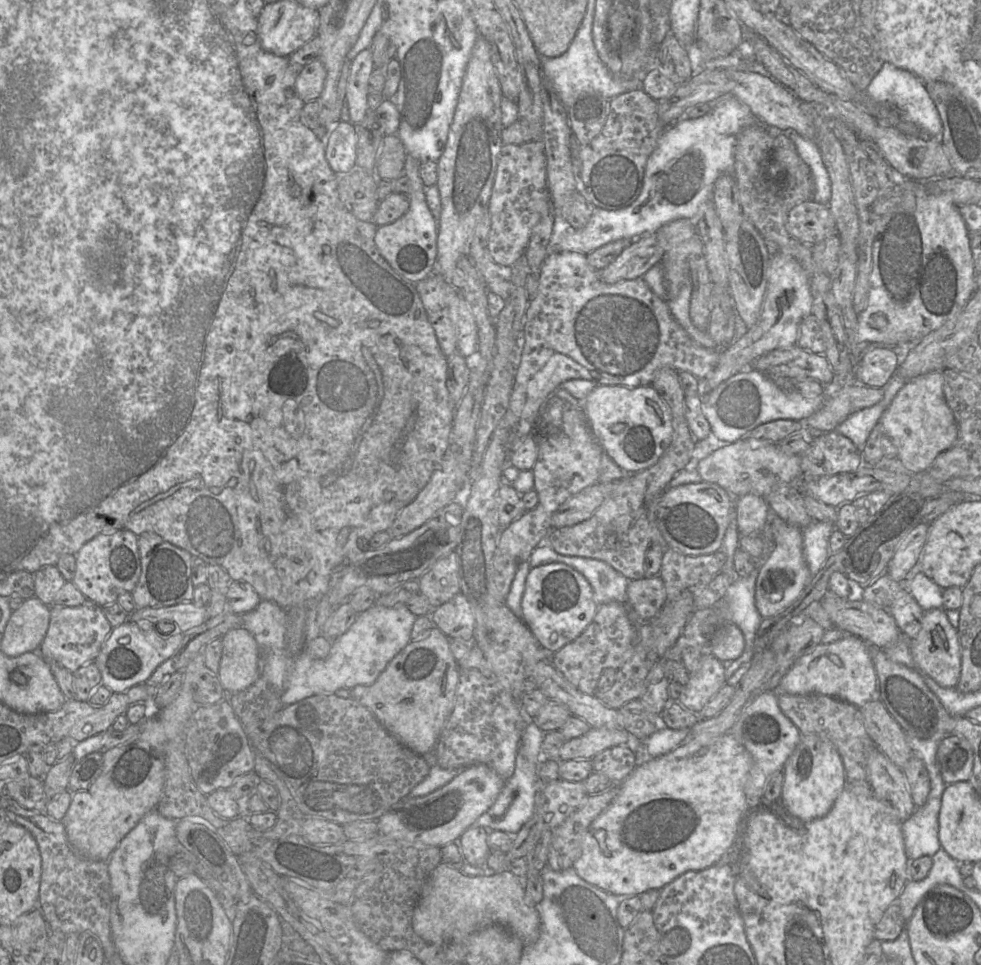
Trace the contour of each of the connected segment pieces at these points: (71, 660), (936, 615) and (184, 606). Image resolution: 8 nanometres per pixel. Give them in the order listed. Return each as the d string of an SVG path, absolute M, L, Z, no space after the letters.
M90 599L79 606L51 605L48 630L37 652L46 660L56 661L73 673L94 661L112 628L102 606Z
M943 608L926 611L922 627L914 639L910 640L910 651L918 669L925 672L940 686L956 687L961 674L961 649L957 630L950 624Z
M192 600L167 607L145 607L134 609L128 619L138 623L146 620L155 625L159 621L169 620L175 622L181 632L185 633L190 629L203 624L207 620L205 606L196 605Z

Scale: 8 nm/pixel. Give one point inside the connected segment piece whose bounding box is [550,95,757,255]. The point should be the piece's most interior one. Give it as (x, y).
(680, 173)

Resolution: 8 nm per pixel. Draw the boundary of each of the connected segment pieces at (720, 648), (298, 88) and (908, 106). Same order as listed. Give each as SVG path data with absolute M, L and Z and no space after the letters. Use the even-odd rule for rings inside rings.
M726 623L718 628L710 643L711 653L722 662L738 659L745 648L741 629L734 623Z
M319 58L301 68L297 74L294 90L306 103L318 99L322 93L327 76L324 64Z
M885 61L866 89L867 95L874 101L894 108L906 121L919 127L923 136L939 138L942 121L938 110L929 96L924 81L913 72L899 68Z

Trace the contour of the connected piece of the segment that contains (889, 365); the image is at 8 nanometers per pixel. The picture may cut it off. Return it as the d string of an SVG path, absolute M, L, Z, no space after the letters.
M892 347L867 349L856 361L855 379L867 386L883 388L897 372L901 355Z

